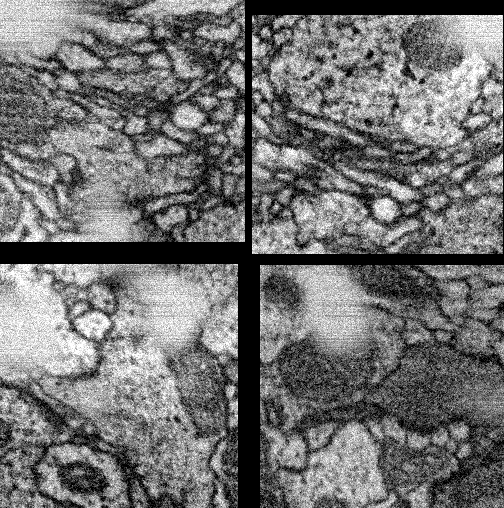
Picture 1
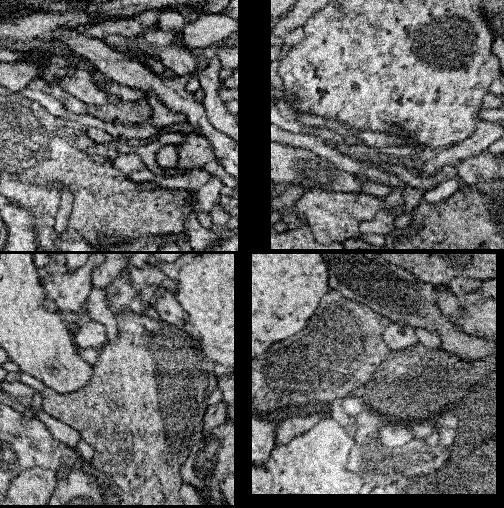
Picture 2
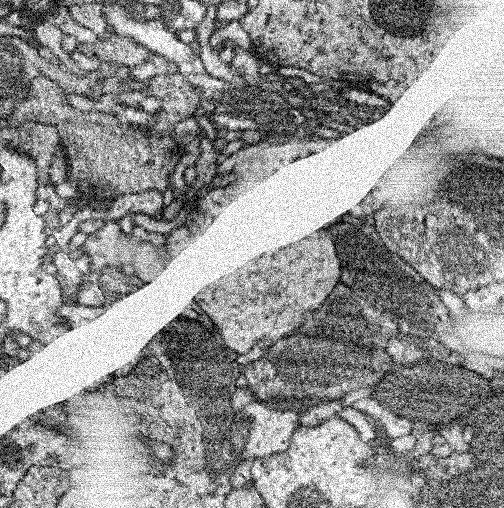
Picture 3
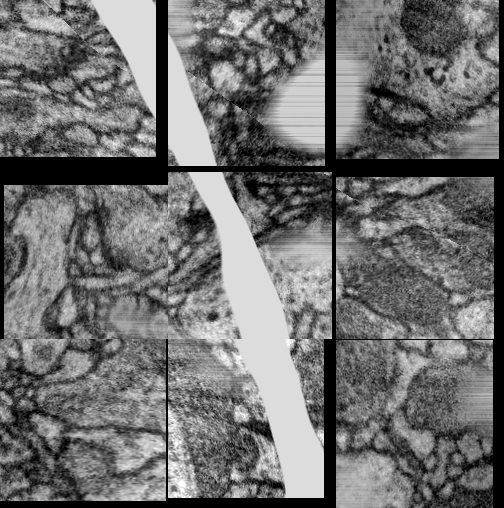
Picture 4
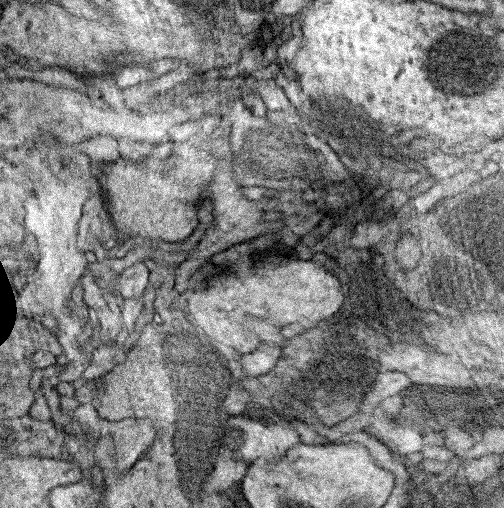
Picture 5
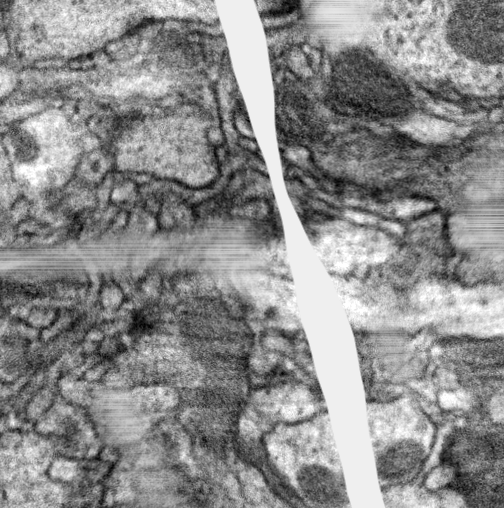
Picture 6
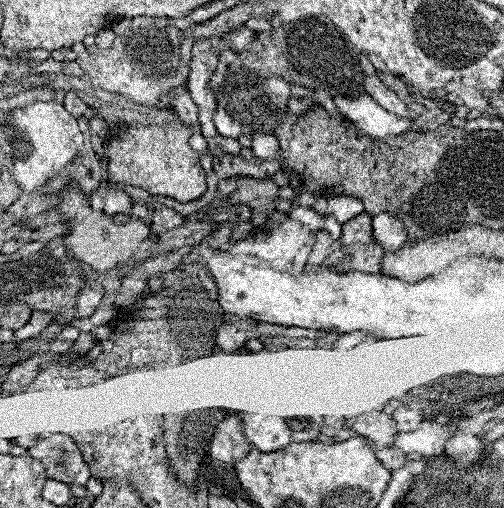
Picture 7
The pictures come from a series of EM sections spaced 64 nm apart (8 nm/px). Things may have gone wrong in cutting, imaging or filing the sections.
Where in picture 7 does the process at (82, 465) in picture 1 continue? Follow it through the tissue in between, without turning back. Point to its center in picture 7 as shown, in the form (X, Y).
(58, 495)

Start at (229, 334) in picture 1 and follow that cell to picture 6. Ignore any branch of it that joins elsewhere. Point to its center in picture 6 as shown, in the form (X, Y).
(334, 246)

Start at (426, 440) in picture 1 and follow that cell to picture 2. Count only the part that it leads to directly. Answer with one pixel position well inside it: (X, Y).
(394, 435)

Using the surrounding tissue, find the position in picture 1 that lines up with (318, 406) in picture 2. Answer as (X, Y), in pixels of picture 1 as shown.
(343, 406)

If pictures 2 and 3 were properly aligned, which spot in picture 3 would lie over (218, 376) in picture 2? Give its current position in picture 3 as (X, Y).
(236, 367)

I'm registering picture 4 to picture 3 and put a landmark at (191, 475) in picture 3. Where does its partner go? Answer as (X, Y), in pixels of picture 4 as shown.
(176, 464)

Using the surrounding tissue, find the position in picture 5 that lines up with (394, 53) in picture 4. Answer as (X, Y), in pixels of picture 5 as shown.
(407, 94)

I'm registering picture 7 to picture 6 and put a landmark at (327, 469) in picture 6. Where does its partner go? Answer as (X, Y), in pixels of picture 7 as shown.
(303, 500)

